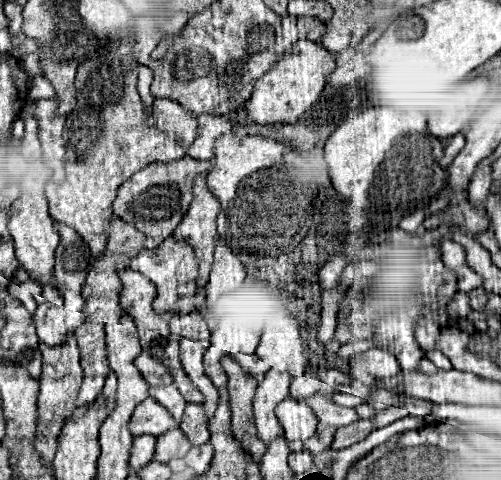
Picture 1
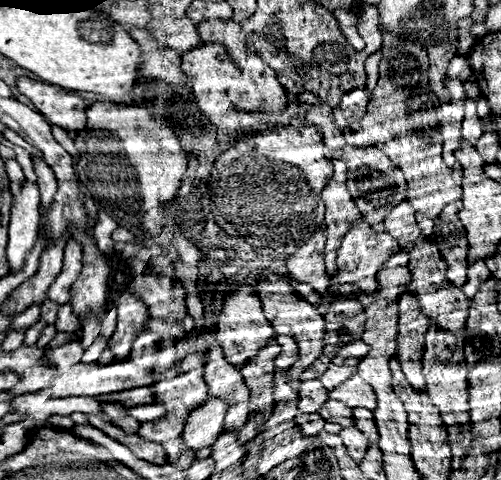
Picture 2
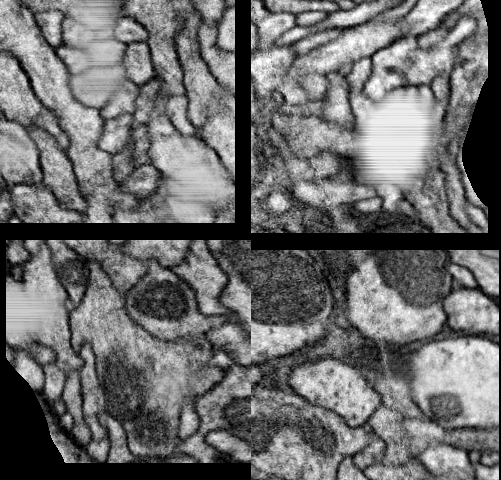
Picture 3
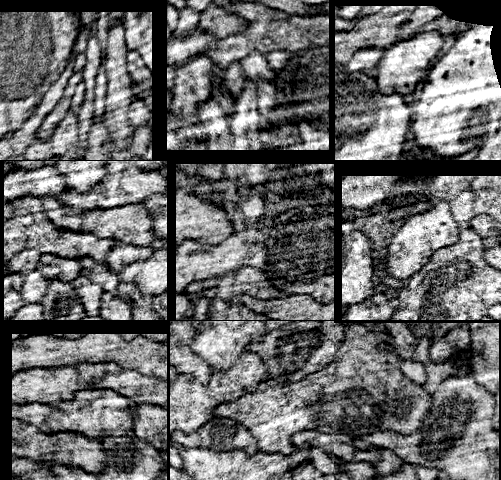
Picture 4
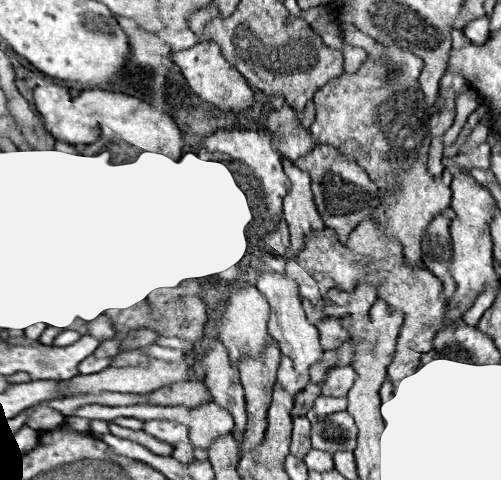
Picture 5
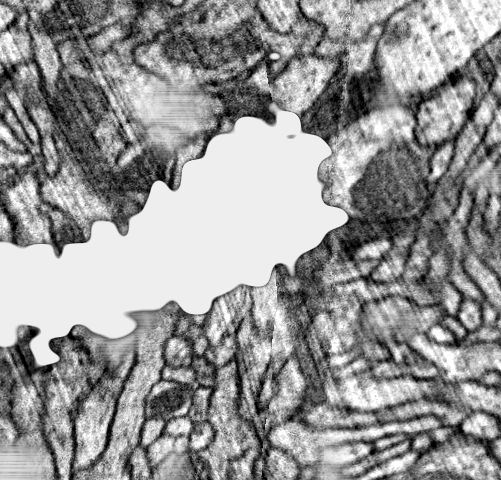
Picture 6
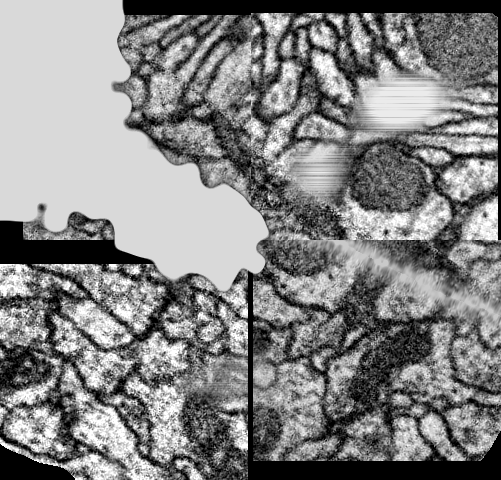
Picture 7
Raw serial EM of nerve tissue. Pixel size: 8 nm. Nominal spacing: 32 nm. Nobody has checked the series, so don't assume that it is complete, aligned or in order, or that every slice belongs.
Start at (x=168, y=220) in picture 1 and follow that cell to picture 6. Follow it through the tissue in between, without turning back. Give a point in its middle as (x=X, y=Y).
(x=143, y=171)

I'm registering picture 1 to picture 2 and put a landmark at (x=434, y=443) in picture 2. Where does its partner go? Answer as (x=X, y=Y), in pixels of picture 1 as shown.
(x=70, y=452)

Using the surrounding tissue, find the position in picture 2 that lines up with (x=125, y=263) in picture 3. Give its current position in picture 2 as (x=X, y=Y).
(x=397, y=232)

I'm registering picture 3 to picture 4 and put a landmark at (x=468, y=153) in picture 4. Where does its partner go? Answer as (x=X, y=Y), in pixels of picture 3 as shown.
(x=422, y=413)

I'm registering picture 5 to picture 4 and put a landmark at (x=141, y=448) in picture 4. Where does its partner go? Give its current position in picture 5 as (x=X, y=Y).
(x=444, y=343)

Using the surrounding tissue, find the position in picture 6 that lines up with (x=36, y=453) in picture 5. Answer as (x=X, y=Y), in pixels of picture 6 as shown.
(x=491, y=466)

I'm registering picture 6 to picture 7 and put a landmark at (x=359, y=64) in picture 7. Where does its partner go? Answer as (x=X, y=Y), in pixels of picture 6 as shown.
(x=470, y=269)

